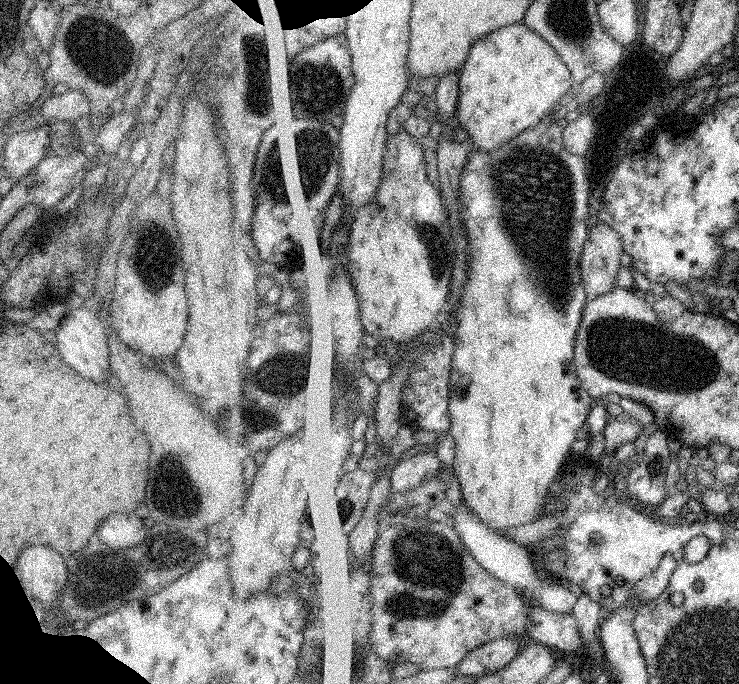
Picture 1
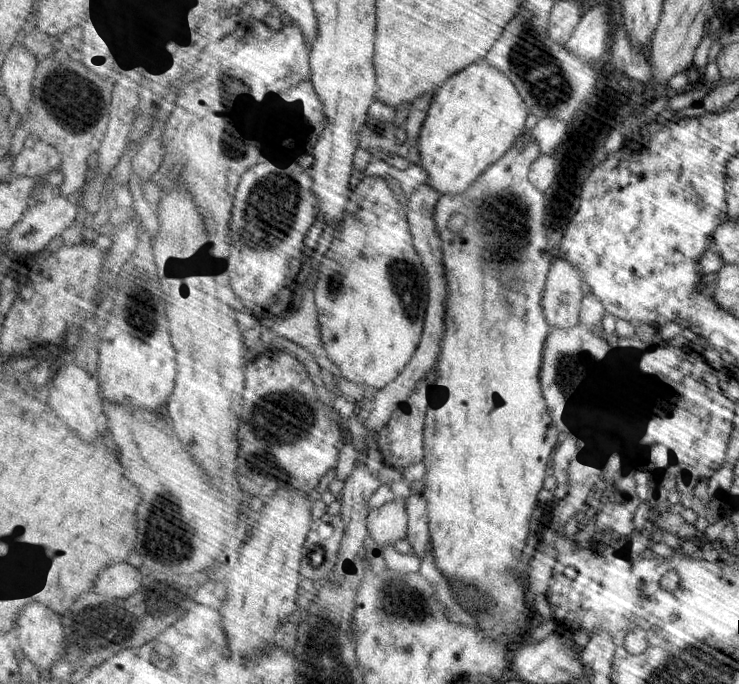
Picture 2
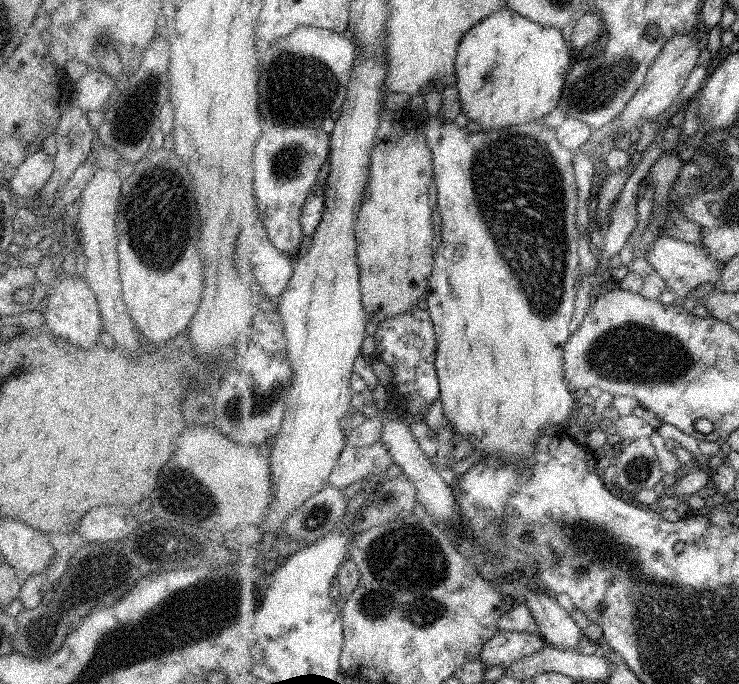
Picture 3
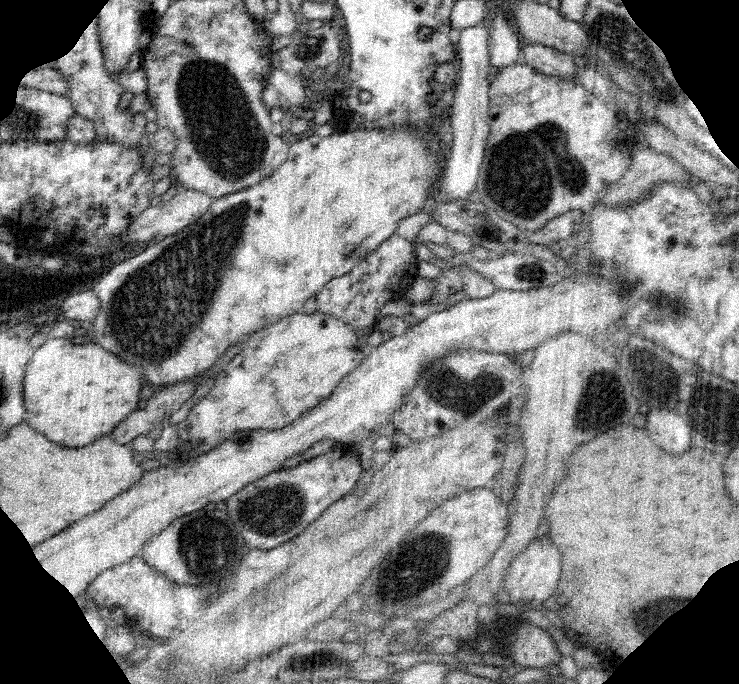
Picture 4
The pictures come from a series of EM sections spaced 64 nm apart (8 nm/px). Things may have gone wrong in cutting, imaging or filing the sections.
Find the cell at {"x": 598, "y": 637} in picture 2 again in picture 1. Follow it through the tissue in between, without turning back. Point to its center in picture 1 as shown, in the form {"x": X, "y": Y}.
{"x": 621, "y": 645}

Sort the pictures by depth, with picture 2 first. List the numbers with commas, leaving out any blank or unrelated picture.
2, 1, 4, 3

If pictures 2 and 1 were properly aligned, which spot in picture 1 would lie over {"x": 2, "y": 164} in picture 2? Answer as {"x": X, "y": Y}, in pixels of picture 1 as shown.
{"x": 26, "y": 113}

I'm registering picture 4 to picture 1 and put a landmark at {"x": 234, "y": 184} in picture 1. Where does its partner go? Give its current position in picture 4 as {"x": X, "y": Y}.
{"x": 320, "y": 540}

